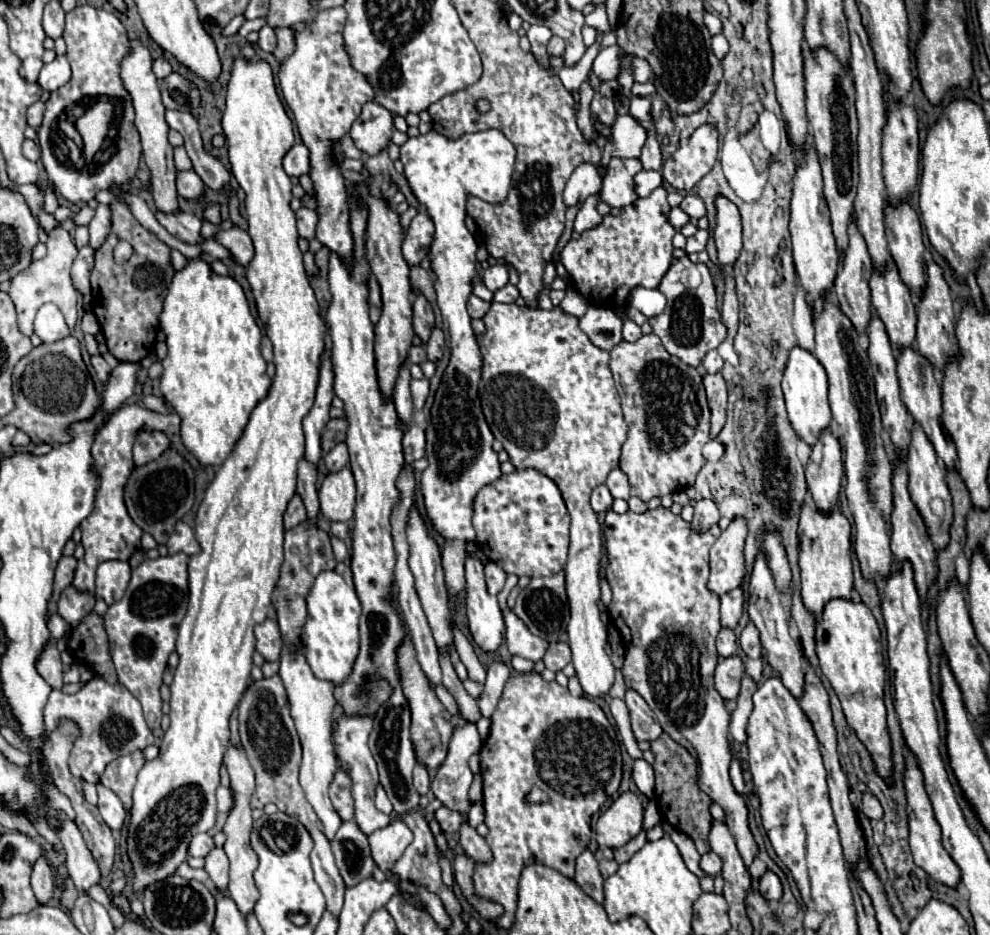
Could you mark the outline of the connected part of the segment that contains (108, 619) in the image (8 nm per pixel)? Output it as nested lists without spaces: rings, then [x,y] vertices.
[[[185,553],[145,559],[133,569],[125,595],[109,605],[107,613],[103,615],[119,683],[141,701],[145,721],[153,731],[157,731],[161,725],[161,677],[167,667],[167,657],[175,651],[177,625],[187,613],[187,561],[189,557]]]

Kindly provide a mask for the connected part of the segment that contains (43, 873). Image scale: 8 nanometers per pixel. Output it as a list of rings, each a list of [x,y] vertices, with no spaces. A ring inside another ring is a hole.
[[[39,857],[33,865],[33,873],[31,873],[31,887],[33,893],[39,901],[39,905],[45,905],[51,897],[53,897],[53,889],[55,889],[55,877],[51,867],[47,865],[47,861],[43,857]]]

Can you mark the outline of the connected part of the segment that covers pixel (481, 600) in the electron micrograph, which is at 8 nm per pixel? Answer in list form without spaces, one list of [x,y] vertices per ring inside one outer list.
[[[469,557],[465,561],[465,579],[467,579],[467,619],[469,619],[469,629],[477,645],[485,651],[495,651],[503,639],[505,623],[501,615],[501,607],[497,603],[497,597],[489,595],[485,589],[485,577],[483,577],[483,563],[477,561],[475,557]]]

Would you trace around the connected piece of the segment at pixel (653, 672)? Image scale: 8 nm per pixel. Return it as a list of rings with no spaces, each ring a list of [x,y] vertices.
[[[665,507],[655,511],[623,515],[607,511],[605,525],[605,549],[607,549],[607,567],[605,579],[613,591],[613,599],[607,607],[611,623],[617,627],[621,641],[625,641],[625,665],[623,677],[625,685],[633,687],[651,707],[661,727],[675,739],[683,735],[685,741],[695,751],[697,757],[697,783],[699,787],[723,807],[727,815],[727,827],[737,841],[737,849],[743,861],[749,865],[757,855],[757,843],[747,825],[747,807],[739,793],[735,793],[729,779],[729,713],[725,709],[723,697],[713,687],[713,671],[717,665],[715,637],[721,629],[719,623],[719,597],[707,589],[709,577],[709,549],[717,541],[721,529],[713,525],[707,533],[693,533],[691,525],[673,515]]]

